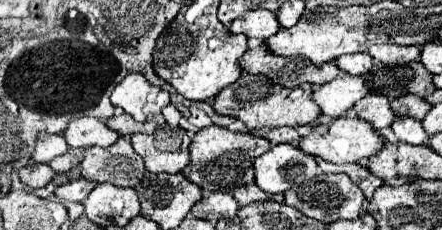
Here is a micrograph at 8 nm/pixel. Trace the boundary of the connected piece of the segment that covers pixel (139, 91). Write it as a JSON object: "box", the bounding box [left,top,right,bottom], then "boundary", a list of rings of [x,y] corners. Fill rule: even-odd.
{"box":[111,73,169,121],"boundary":[[[129,73],[115,85],[111,103],[135,117],[135,121],[149,121],[149,117],[161,113],[161,109],[169,105],[169,93],[149,85],[141,73]]]}

